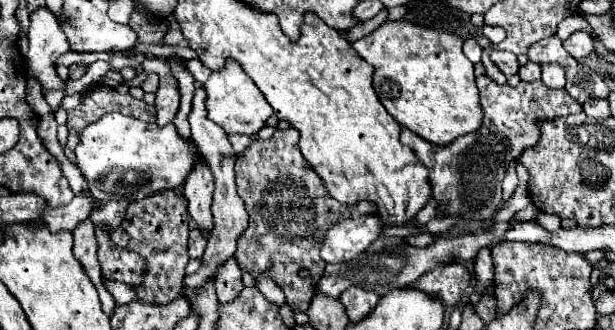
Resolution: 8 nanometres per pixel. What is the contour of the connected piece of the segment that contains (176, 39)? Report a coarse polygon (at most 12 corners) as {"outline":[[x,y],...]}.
{"outline":[[173,20],[163,45],[177,45],[184,39],[177,21]]}

